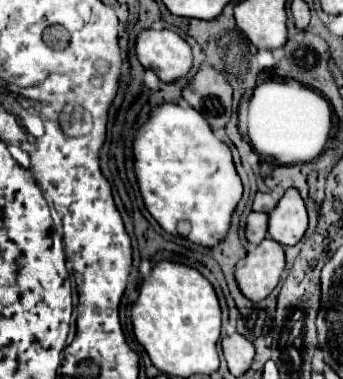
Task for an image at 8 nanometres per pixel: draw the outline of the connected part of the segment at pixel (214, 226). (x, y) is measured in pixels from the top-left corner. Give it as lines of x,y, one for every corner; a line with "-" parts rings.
161,103
153,107
141,129
133,139
133,159
135,159
135,177
139,183
139,191
143,203
151,217
173,235
183,235
193,243
213,247
217,245
229,231
231,215
243,195
241,179
235,171
231,149
227,143
219,141
203,115
185,103

